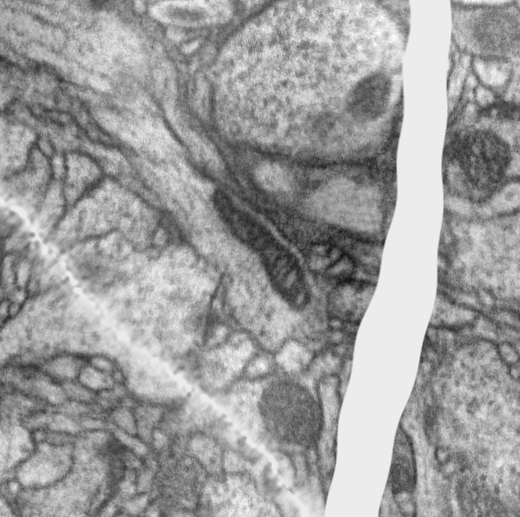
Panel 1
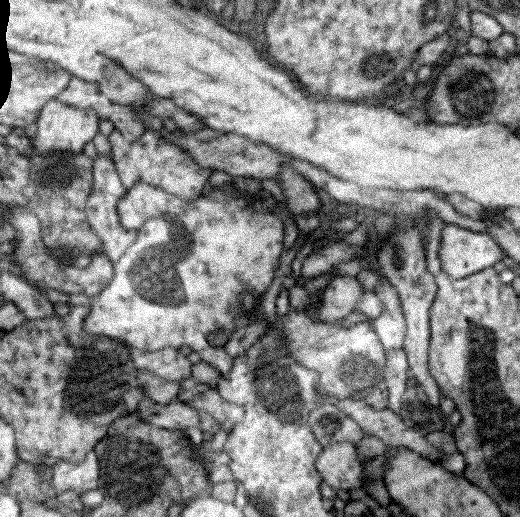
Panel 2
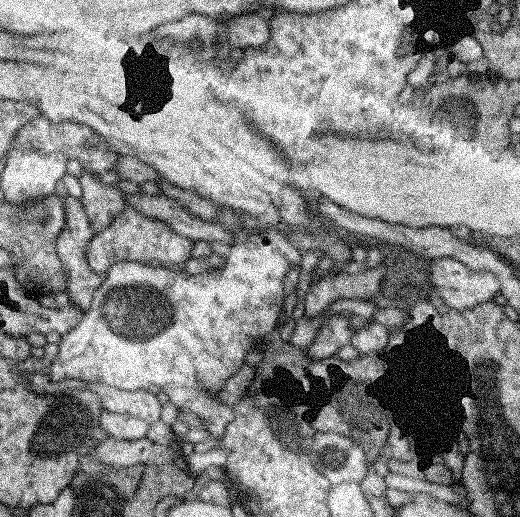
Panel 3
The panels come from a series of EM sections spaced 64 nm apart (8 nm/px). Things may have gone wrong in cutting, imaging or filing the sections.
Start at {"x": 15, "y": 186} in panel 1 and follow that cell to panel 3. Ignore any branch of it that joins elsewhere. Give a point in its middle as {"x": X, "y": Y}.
{"x": 29, "y": 234}

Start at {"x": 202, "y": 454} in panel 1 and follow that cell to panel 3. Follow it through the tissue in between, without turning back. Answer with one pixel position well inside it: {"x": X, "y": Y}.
{"x": 218, "y": 416}

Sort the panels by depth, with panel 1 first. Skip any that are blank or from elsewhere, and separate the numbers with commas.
1, 3, 2

